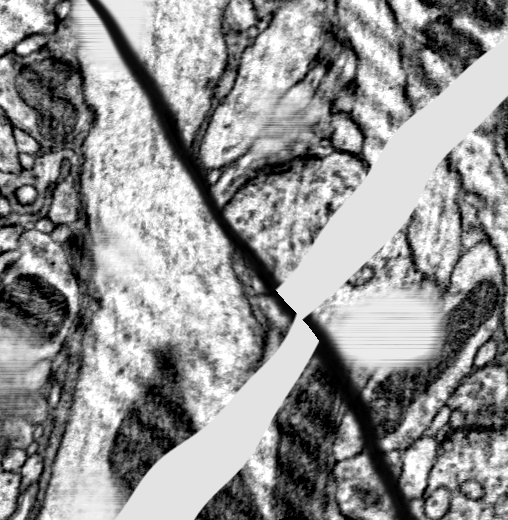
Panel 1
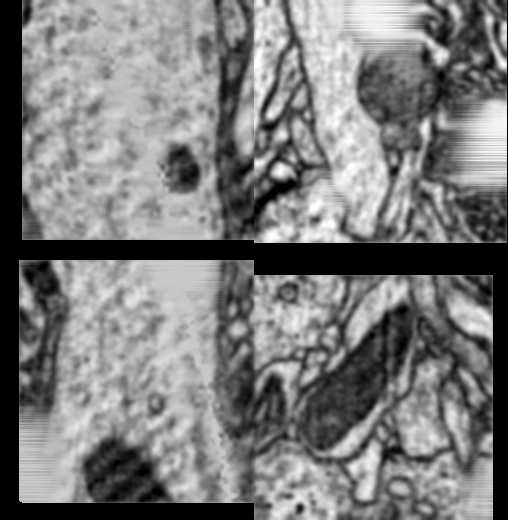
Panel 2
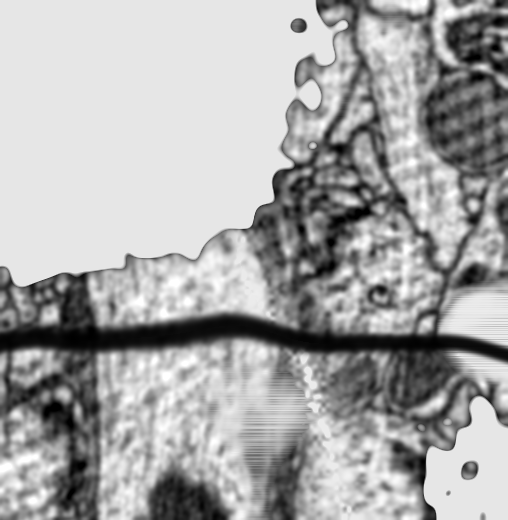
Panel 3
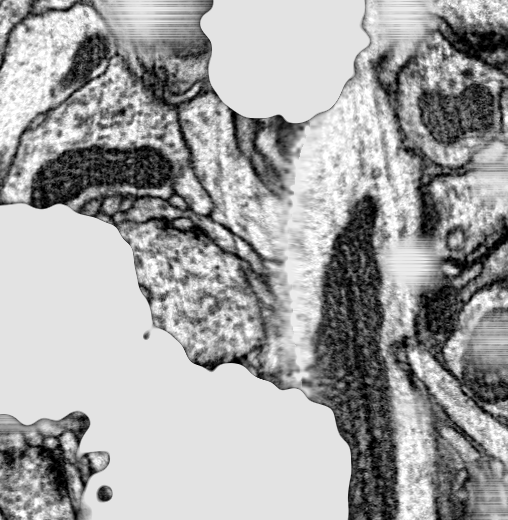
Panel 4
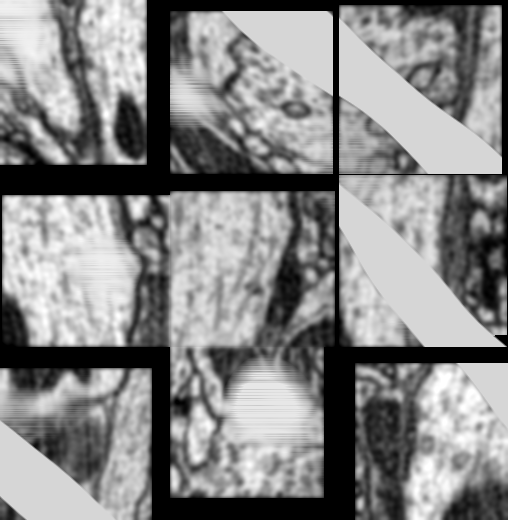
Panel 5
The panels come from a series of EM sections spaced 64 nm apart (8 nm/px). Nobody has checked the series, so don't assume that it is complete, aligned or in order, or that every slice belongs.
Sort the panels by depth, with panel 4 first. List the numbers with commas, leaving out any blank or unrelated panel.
4, 1, 5, 2, 3

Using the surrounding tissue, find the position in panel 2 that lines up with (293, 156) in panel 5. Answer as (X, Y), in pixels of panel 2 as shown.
(303, 354)

